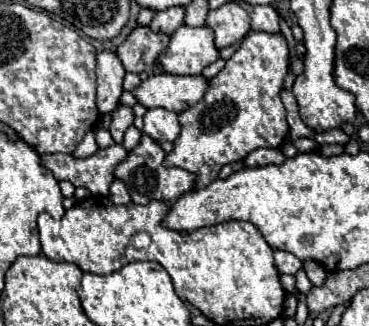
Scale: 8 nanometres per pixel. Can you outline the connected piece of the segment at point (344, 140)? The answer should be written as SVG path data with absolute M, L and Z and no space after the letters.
M341 128L315 133L314 135L314 140L319 146L322 146L323 144L341 144L345 146L349 142L349 139L350 137Z

